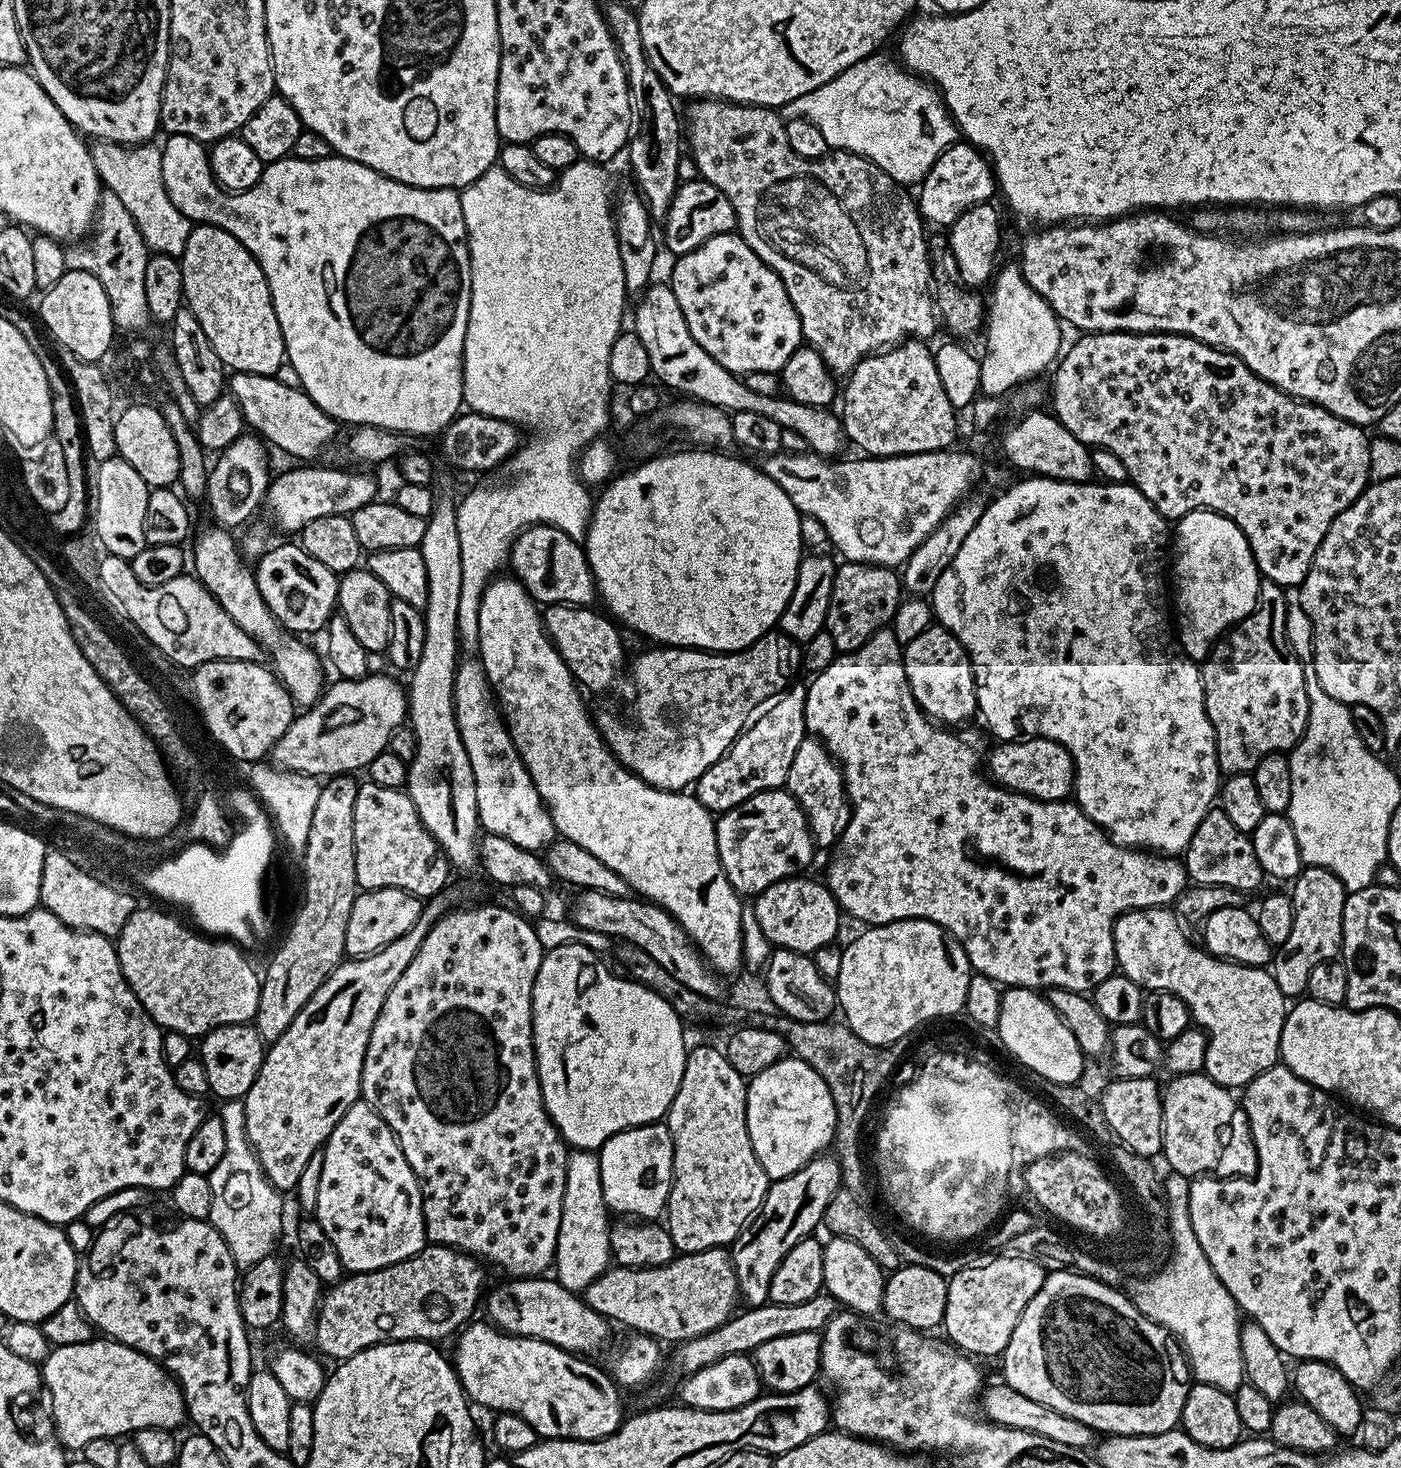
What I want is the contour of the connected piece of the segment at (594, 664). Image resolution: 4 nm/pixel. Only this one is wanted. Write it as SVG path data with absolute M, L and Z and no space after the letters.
M549 604L543 609L542 619L553 646L577 681L592 692L604 692L619 678L623 668L625 671L626 660L624 664L621 629L607 615L599 616L596 610L578 604Z

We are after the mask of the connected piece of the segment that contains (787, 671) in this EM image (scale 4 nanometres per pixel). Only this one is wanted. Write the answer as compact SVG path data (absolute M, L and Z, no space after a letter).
M779 630L766 633L741 652L705 652L698 648L652 646L649 652L642 653L630 664L632 684L636 687L632 717L623 720L612 712L604 712L600 717L595 717L594 723L608 749L629 772L654 788L679 792L695 785L699 776L706 774L714 762L728 753L728 747L740 737L750 717L761 705L789 687L793 679L791 676L800 664L800 648L797 641Z

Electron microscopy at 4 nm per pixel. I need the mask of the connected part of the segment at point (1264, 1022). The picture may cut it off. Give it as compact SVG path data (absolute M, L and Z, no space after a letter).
M1168 906L1133 908L1131 912L1117 916L1112 929L1119 971L1145 990L1174 992L1178 998L1182 998L1195 1027L1203 1029L1207 1035L1208 1045L1202 1072L1226 1089L1238 1090L1247 1087L1253 1078L1280 1060L1286 998L1282 990L1278 990L1278 982L1274 982L1267 967L1255 968L1212 956L1207 948L1199 943L1192 944L1183 927L1185 928L1185 925L1180 916Z

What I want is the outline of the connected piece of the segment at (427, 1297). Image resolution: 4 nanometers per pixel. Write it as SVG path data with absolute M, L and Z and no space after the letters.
M429 1243L418 1254L402 1262L394 1262L373 1272L345 1275L323 1293L314 1325L316 1344L326 1355L333 1356L333 1361L339 1362L349 1360L362 1350L372 1348L376 1344L386 1344L390 1340L440 1342L443 1336L451 1337L473 1319L472 1311L479 1300L481 1303L482 1293L485 1291L483 1267L485 1268L485 1265L477 1257L469 1256L467 1252L447 1248L444 1244Z

